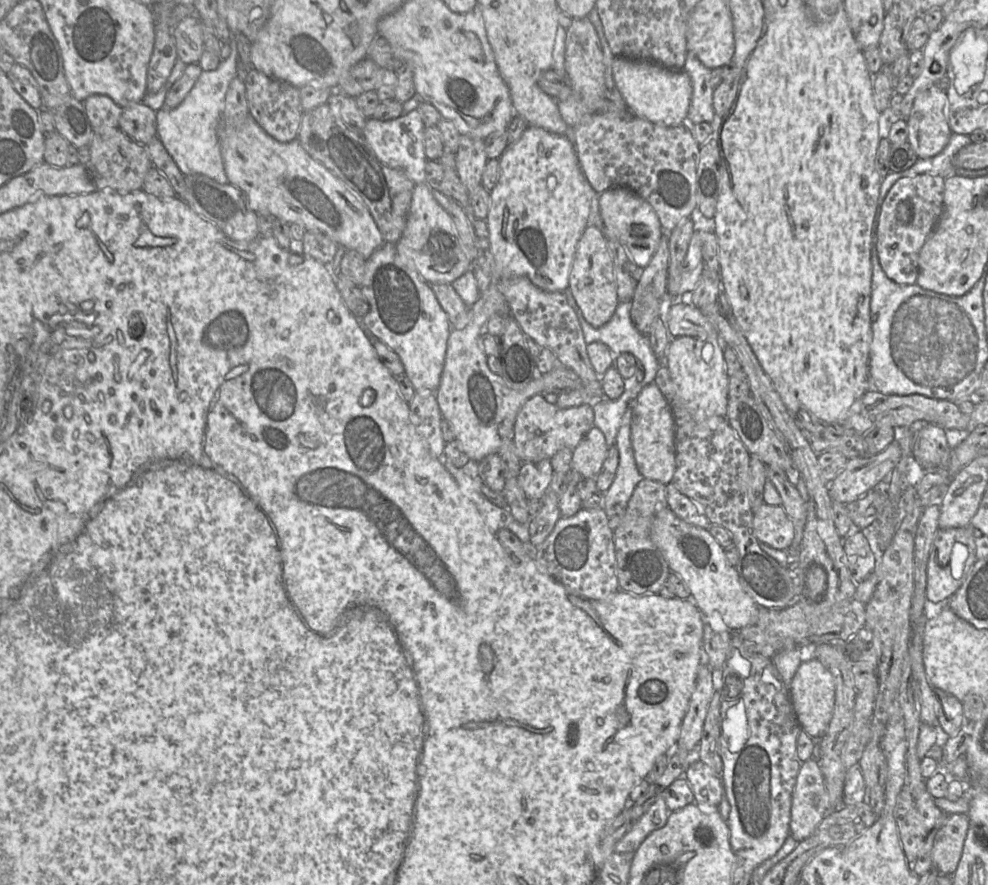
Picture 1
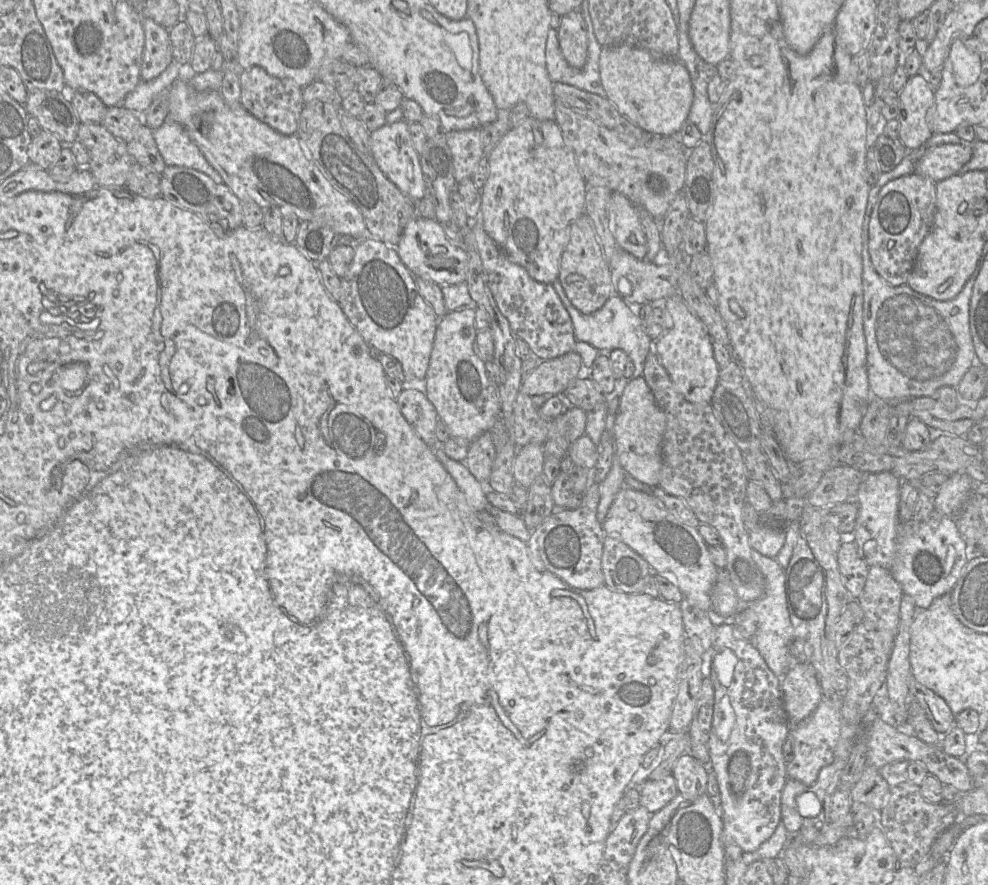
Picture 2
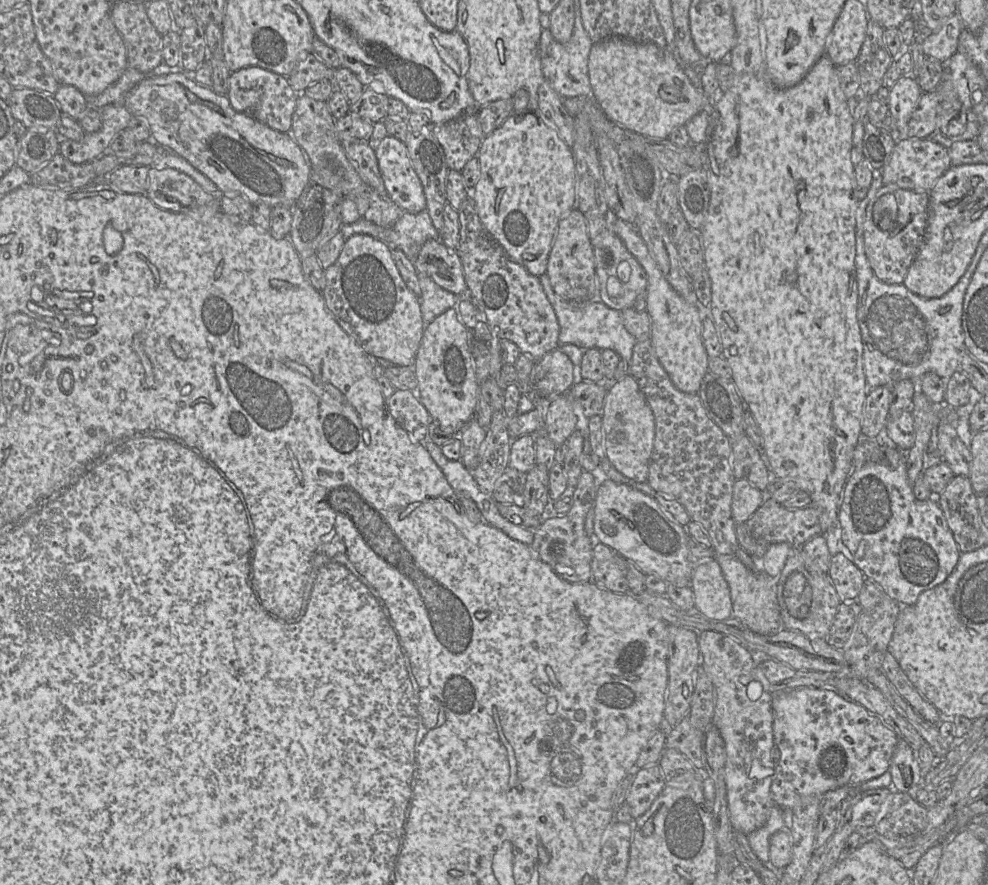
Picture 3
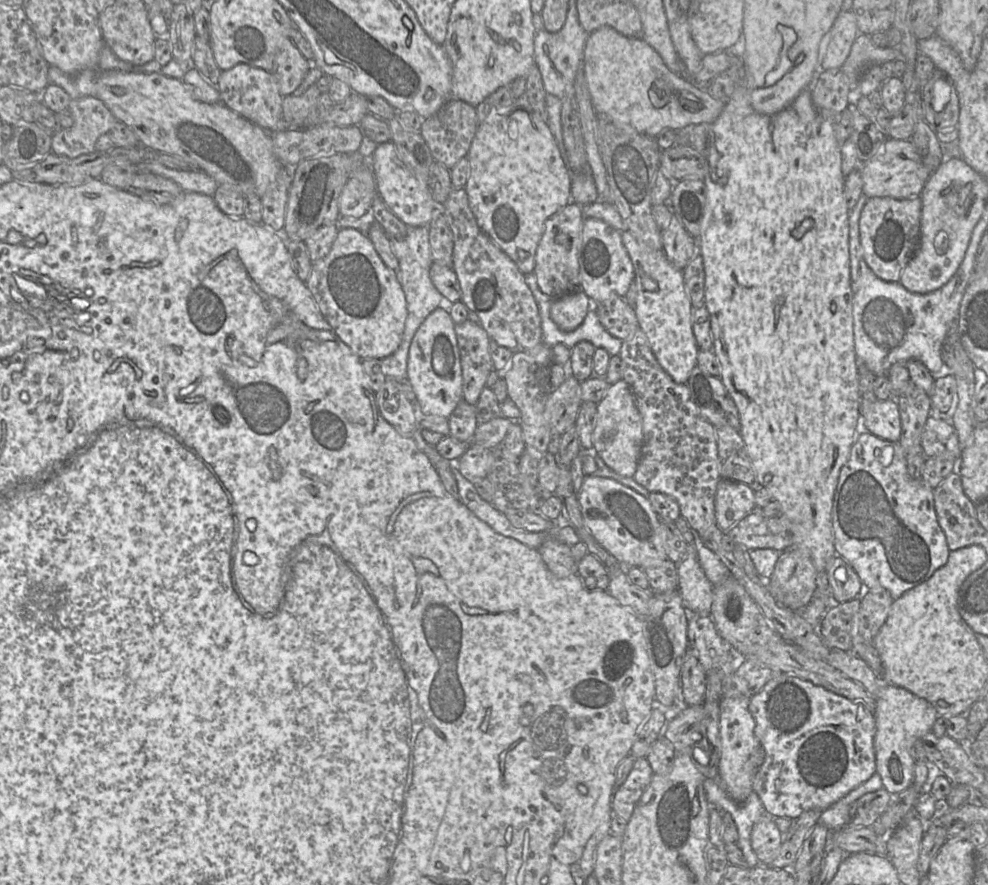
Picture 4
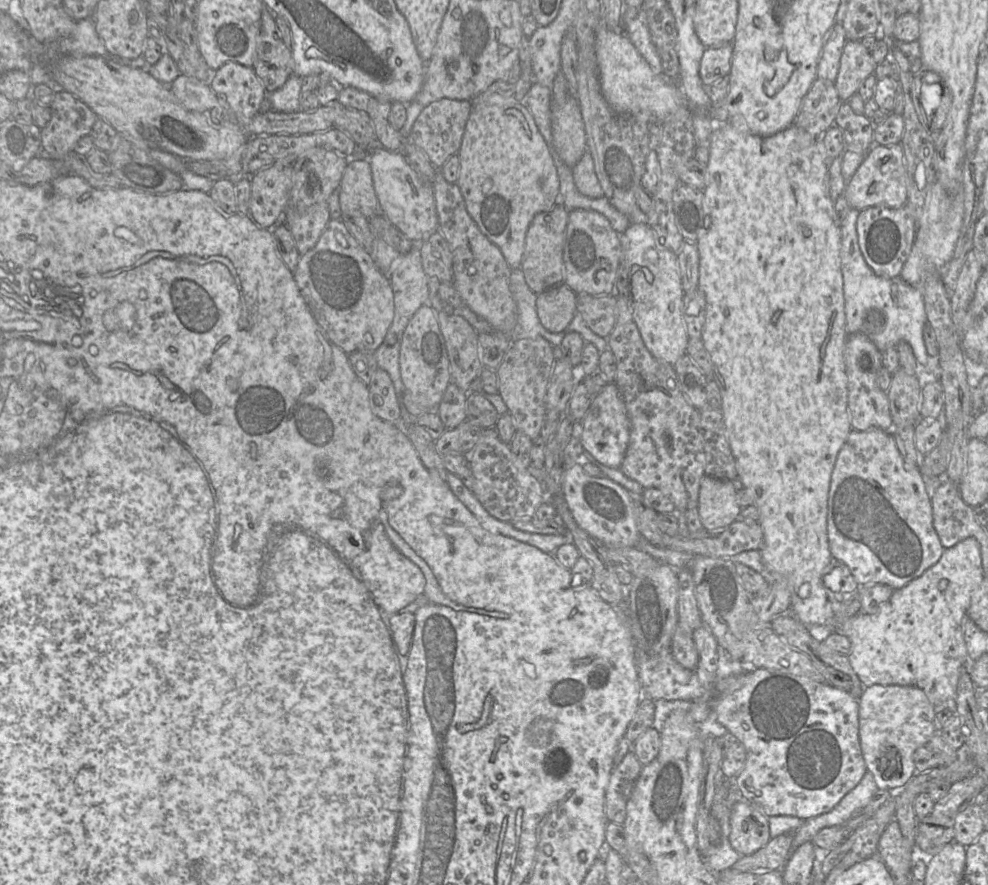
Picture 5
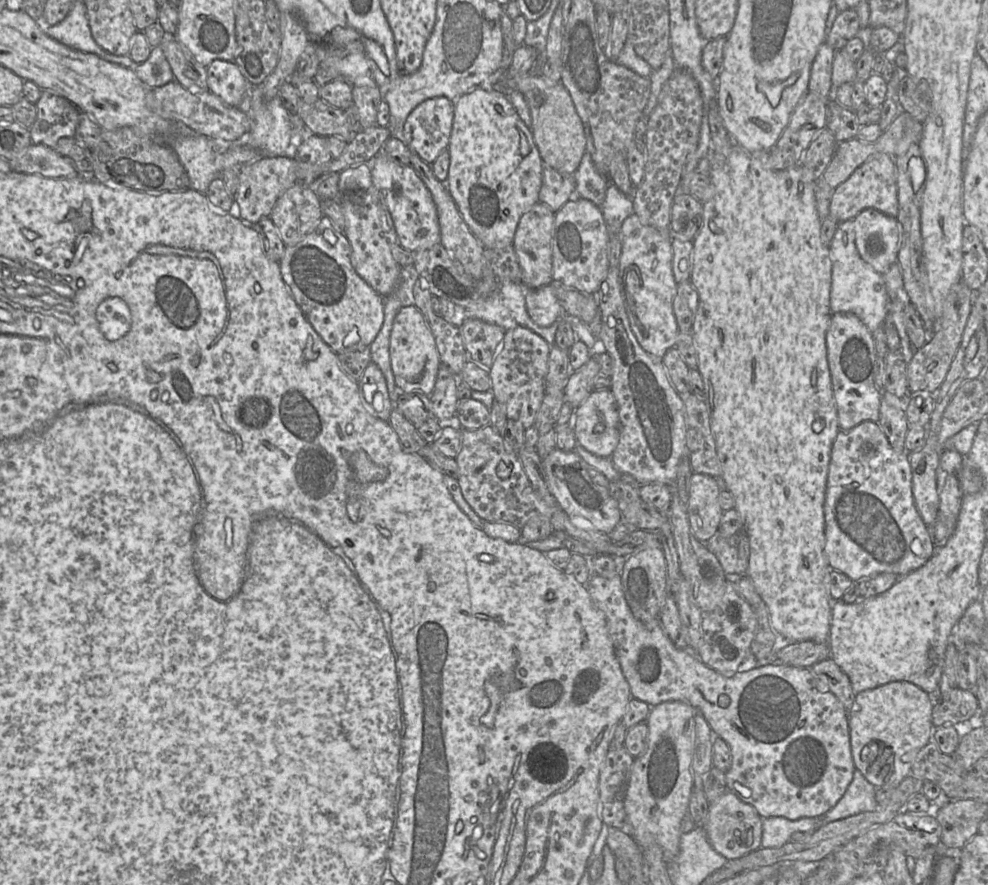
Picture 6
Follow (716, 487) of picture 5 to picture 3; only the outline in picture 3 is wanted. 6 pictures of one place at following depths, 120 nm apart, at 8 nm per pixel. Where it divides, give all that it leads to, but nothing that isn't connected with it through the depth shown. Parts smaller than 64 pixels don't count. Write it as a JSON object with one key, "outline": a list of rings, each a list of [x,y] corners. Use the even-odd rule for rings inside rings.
{"outline":[[[744,479],[733,484],[731,512],[736,525],[745,523],[766,499],[765,491],[760,491]]]}

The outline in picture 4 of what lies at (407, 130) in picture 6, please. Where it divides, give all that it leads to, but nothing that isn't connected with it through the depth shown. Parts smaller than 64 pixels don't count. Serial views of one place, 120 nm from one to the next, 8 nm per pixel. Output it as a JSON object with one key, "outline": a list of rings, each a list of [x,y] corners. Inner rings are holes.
{"outline":[[[449,99],[437,112],[425,118],[419,132],[434,160],[451,170],[459,160],[467,157],[477,126],[475,107],[463,100]]]}

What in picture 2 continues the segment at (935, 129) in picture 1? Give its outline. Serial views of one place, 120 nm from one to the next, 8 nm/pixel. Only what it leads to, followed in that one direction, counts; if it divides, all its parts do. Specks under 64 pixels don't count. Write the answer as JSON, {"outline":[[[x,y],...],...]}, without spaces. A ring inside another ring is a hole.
{"outline":[[[917,74],[909,77],[898,98],[900,140],[909,150],[924,147],[933,135],[926,121],[926,113],[934,104],[934,89],[925,78]]]}

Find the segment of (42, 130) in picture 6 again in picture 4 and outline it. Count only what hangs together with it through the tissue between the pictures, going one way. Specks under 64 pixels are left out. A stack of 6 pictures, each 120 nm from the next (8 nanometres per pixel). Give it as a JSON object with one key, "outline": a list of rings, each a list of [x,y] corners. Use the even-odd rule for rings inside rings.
{"outline":[[[94,96],[71,99],[68,110],[73,125],[52,133],[51,152],[76,158],[95,151],[97,139],[118,121],[103,101]]]}

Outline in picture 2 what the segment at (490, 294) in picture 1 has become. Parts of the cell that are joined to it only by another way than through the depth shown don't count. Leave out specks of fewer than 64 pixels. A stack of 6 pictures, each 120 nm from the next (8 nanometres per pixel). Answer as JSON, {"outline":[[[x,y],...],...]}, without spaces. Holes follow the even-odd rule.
{"outline":[[[458,308],[439,318],[425,377],[425,394],[446,425],[450,438],[468,443],[489,432],[500,411],[499,388],[488,378],[485,362],[475,349],[478,332],[475,308]],[[568,352],[553,359],[543,360],[522,381],[521,391],[529,396],[561,395],[568,384],[581,376],[582,359],[577,352]]]}

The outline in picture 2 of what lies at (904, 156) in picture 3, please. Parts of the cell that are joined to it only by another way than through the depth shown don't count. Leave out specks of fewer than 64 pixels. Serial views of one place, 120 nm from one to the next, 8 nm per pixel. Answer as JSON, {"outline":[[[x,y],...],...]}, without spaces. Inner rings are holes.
{"outline":[[[971,143],[942,144],[925,149],[924,155],[916,163],[914,173],[934,182],[957,174],[972,157]]]}

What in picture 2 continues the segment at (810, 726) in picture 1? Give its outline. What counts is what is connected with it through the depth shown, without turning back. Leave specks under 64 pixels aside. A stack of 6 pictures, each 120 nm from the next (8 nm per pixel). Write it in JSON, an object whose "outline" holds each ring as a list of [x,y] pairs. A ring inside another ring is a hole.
{"outline":[[[798,662],[782,681],[785,711],[792,725],[808,718],[823,698],[815,668],[810,662]]]}

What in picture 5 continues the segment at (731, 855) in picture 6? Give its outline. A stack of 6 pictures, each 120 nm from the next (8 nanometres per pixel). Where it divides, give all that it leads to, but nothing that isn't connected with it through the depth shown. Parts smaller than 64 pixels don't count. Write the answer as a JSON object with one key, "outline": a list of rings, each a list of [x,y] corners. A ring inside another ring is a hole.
{"outline":[[[743,799],[730,808],[729,842],[740,855],[750,855],[771,840],[768,816],[753,803]]]}

